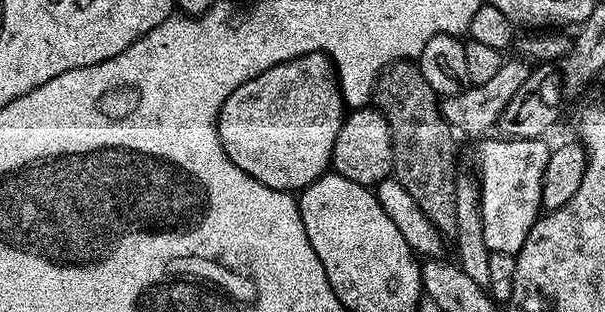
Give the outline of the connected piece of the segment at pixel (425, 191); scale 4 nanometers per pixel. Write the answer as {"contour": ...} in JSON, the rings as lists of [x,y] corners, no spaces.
{"contour":[[[397,60],[377,79],[372,103],[389,123],[389,133],[393,139],[393,176],[401,183],[403,190],[407,190],[407,194],[411,194],[411,198],[419,202],[419,210],[423,210],[423,214],[431,218],[431,222],[440,230],[442,237],[452,237],[456,230],[455,194],[459,177],[457,156],[453,153],[455,132],[443,118],[437,92],[431,90],[431,86],[427,86],[427,78],[423,78],[420,67],[414,61]]]}

